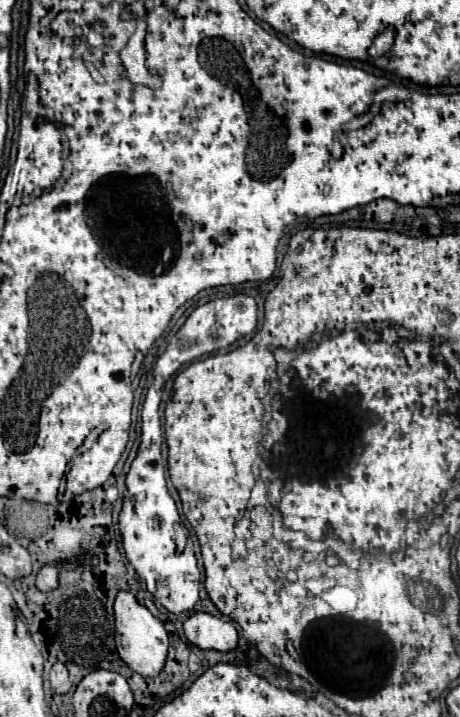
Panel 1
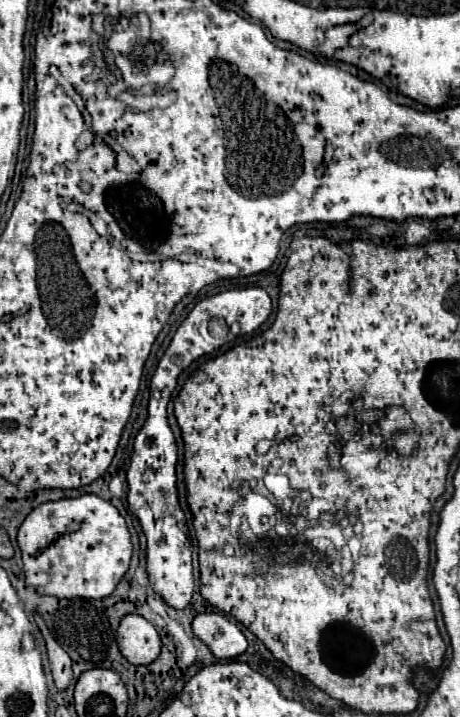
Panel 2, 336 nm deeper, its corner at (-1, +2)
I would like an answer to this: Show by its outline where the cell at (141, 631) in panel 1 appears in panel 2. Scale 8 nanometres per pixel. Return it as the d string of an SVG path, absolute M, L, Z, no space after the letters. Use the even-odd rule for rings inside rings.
M125 615L117 629L117 645L133 665L149 665L159 657L161 639L155 627L141 615Z

